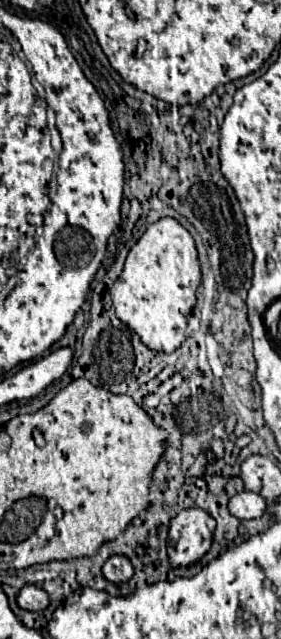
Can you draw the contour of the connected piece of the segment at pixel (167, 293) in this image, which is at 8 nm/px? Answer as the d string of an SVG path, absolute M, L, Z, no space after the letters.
M172 217L152 223L130 249L126 265L110 289L116 317L126 323L140 341L160 353L174 353L186 339L186 321L196 305L200 263L190 233Z

